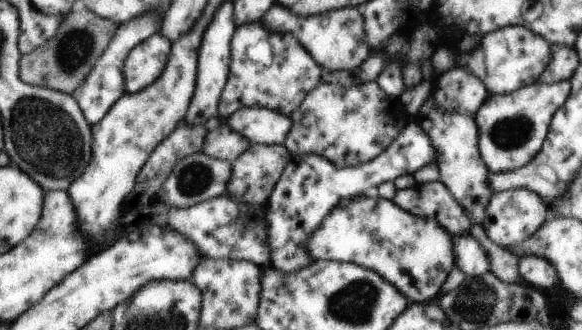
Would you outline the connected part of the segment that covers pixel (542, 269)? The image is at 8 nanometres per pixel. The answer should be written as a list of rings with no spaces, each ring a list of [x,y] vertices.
[[[526,254],[518,260],[518,274],[521,280],[535,288],[551,288],[558,282],[558,272],[544,258]]]

